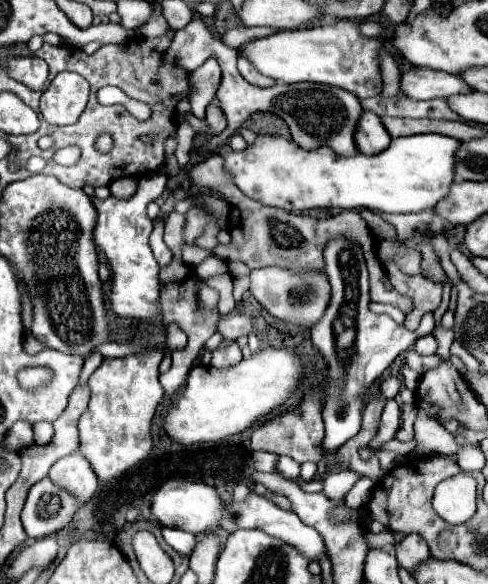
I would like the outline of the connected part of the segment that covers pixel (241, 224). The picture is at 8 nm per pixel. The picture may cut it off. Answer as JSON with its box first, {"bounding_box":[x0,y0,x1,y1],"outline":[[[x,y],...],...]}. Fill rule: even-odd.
{"bounding_box":[188,154,412,312],"outline":[[[212,154],[202,164],[194,166],[188,172],[188,178],[192,180],[192,184],[196,184],[200,188],[206,188],[214,194],[220,192],[222,198],[232,206],[230,224],[228,224],[228,232],[230,232],[232,240],[228,246],[216,246],[216,250],[214,250],[216,258],[222,258],[224,262],[226,262],[226,258],[234,258],[234,260],[244,262],[250,268],[280,266],[280,268],[296,268],[296,270],[304,270],[304,268],[324,270],[322,248],[336,234],[338,236],[348,234],[350,238],[356,238],[364,248],[364,256],[366,256],[368,272],[370,272],[372,302],[396,304],[396,306],[400,306],[402,312],[408,312],[412,308],[412,302],[408,298],[400,296],[394,290],[394,286],[388,282],[388,276],[384,274],[384,268],[376,256],[376,240],[374,240],[368,224],[362,220],[362,216],[358,212],[344,210],[336,216],[312,218],[312,216],[304,216],[304,214],[292,214],[292,212],[286,212],[280,208],[264,206],[262,202],[256,202],[238,190],[238,186],[232,182],[232,178],[228,178],[226,168],[224,168],[224,158],[220,154]]]}

